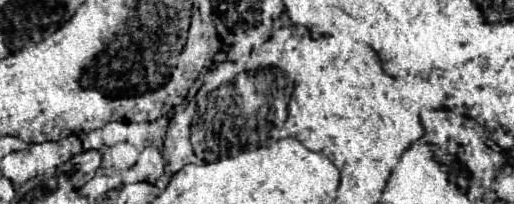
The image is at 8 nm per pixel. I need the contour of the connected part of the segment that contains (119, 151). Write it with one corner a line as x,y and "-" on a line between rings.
116,143
106,149
102,163
104,167
112,167
112,175
120,175
122,171
126,171
136,163
136,157
138,151
130,143

